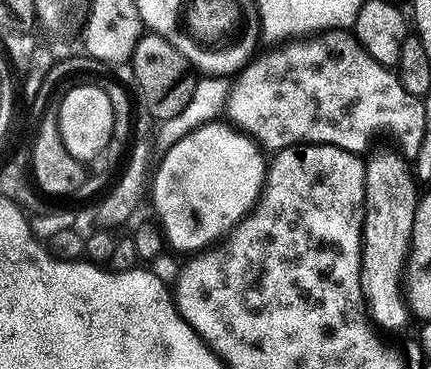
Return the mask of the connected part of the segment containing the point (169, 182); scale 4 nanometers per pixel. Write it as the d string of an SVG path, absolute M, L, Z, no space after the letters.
M214 122L211 124L205 124L201 128L196 128L195 131L193 131L191 134L187 134L183 138L179 138L179 142L175 142L175 146L171 146L170 148L164 149L163 155L165 155L165 157L162 158L161 165L159 165L158 168L156 165L155 171L152 173L151 200L152 200L152 196L153 196L153 212L155 215L157 215L157 223L155 223L155 224L156 224L156 227L159 229L161 236L163 237L164 243L166 245L168 245L168 247L170 244L170 246L173 247L174 250L177 252L189 252L188 254L197 254L197 253L200 253L202 250L208 249L210 246L213 246L213 245L208 246L208 244L213 244L216 242L216 240L223 239L222 241L224 241L226 239L226 237L228 237L230 235L230 233L232 233L234 231L234 229L236 229L237 225L240 224L241 221L244 220L247 216L249 216L249 214L251 212L253 212L253 210L257 207L257 205L264 193L265 173L267 171L267 160L266 160L266 157L264 157L264 158L261 157L261 154L263 154L262 149L259 147L256 140L254 140L251 136L246 135L244 132L238 130L236 127L234 127L234 125L232 123L229 123L229 122L224 122L225 124L221 124L221 123L222 122Z

